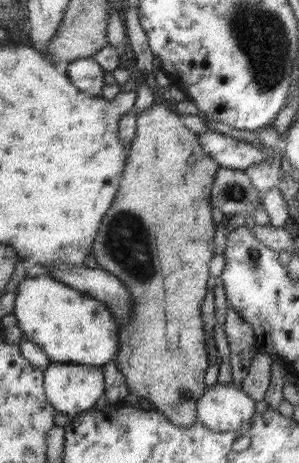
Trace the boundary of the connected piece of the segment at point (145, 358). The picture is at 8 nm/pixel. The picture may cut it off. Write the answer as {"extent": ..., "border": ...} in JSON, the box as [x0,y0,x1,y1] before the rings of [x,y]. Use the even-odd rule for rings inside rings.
{"extent":[92,103,220,428],"border":[[[157,103],[136,114],[136,132],[129,154],[118,194],[109,213],[103,217],[103,229],[99,229],[95,237],[92,255],[101,269],[118,277],[131,293],[133,309],[128,321],[121,326],[121,350],[114,360],[125,376],[131,400],[151,401],[153,409],[183,428],[199,422],[198,401],[206,391],[203,377],[209,357],[201,301],[207,293],[209,261],[215,255],[213,237],[217,225],[211,215],[212,188],[220,165],[205,153],[199,144],[199,135],[183,125],[180,113]]]}

